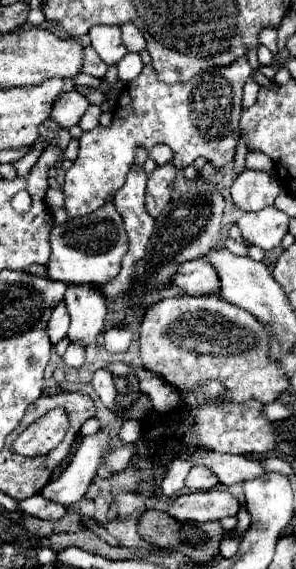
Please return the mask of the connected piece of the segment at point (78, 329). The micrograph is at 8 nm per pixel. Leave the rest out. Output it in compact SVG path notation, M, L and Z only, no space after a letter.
M71 284L65 294L65 306L71 316L71 326L67 334L69 340L79 342L81 346L93 344L103 332L107 316L105 296L101 296L101 292L97 292L89 284Z

